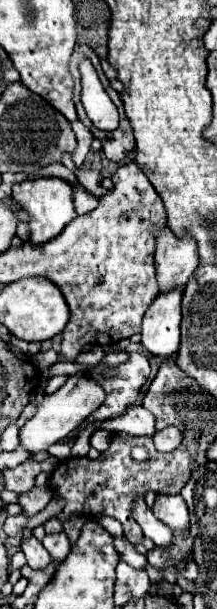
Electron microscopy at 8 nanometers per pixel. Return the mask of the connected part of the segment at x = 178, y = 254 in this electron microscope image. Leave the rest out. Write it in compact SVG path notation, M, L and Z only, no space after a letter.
M169 229L157 233L155 269L159 293L169 293L173 289L183 291L197 263L199 257L193 237L177 239Z

